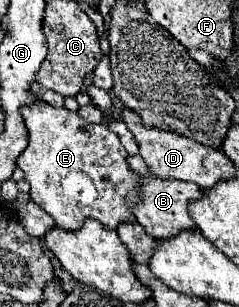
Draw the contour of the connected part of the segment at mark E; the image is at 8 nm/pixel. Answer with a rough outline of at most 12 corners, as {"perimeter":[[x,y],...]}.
{"perimeter":[[40,99],[18,167],[58,227],[136,223],[116,133]]}

